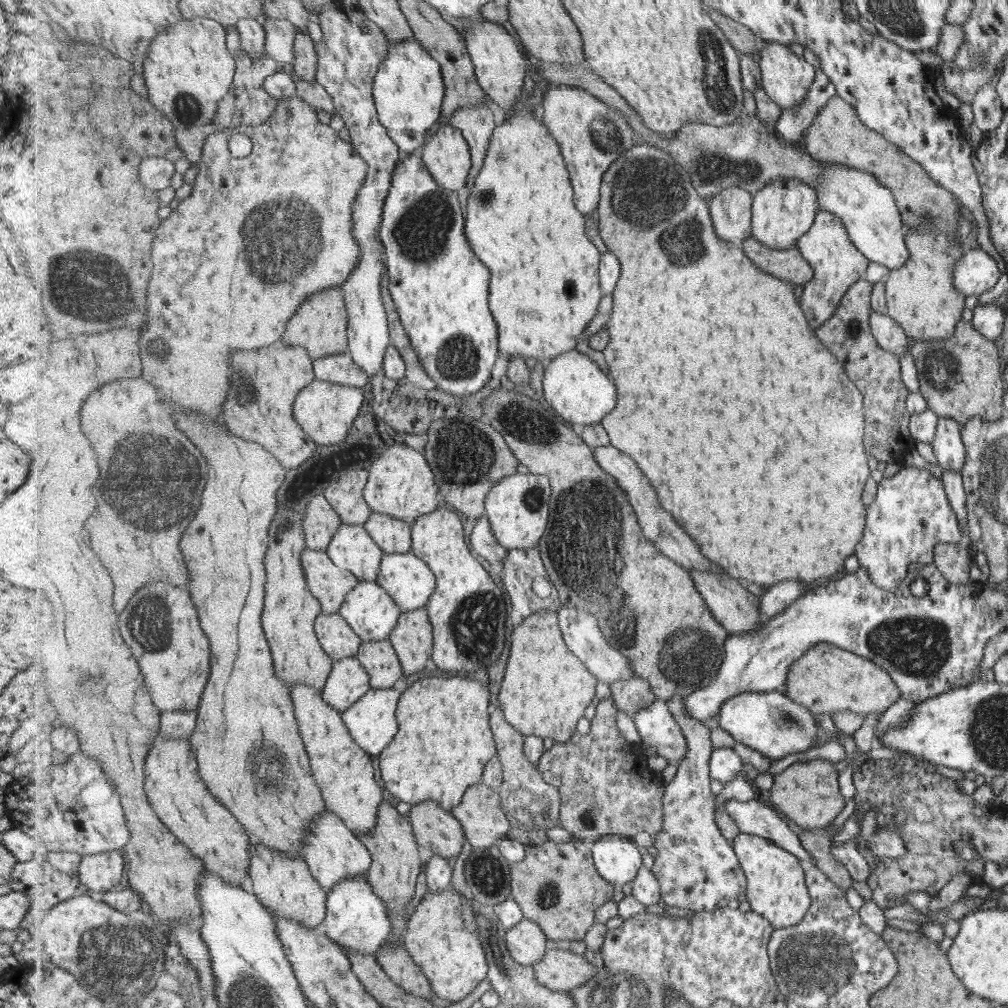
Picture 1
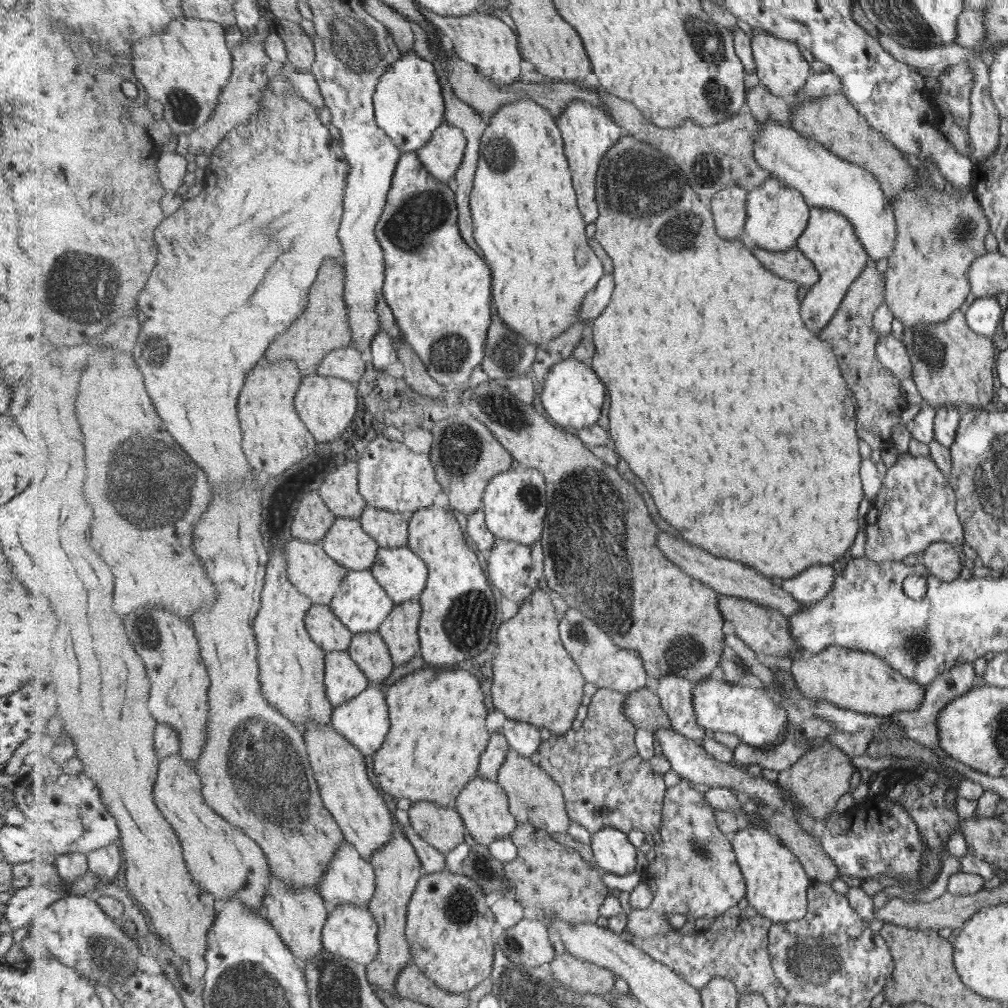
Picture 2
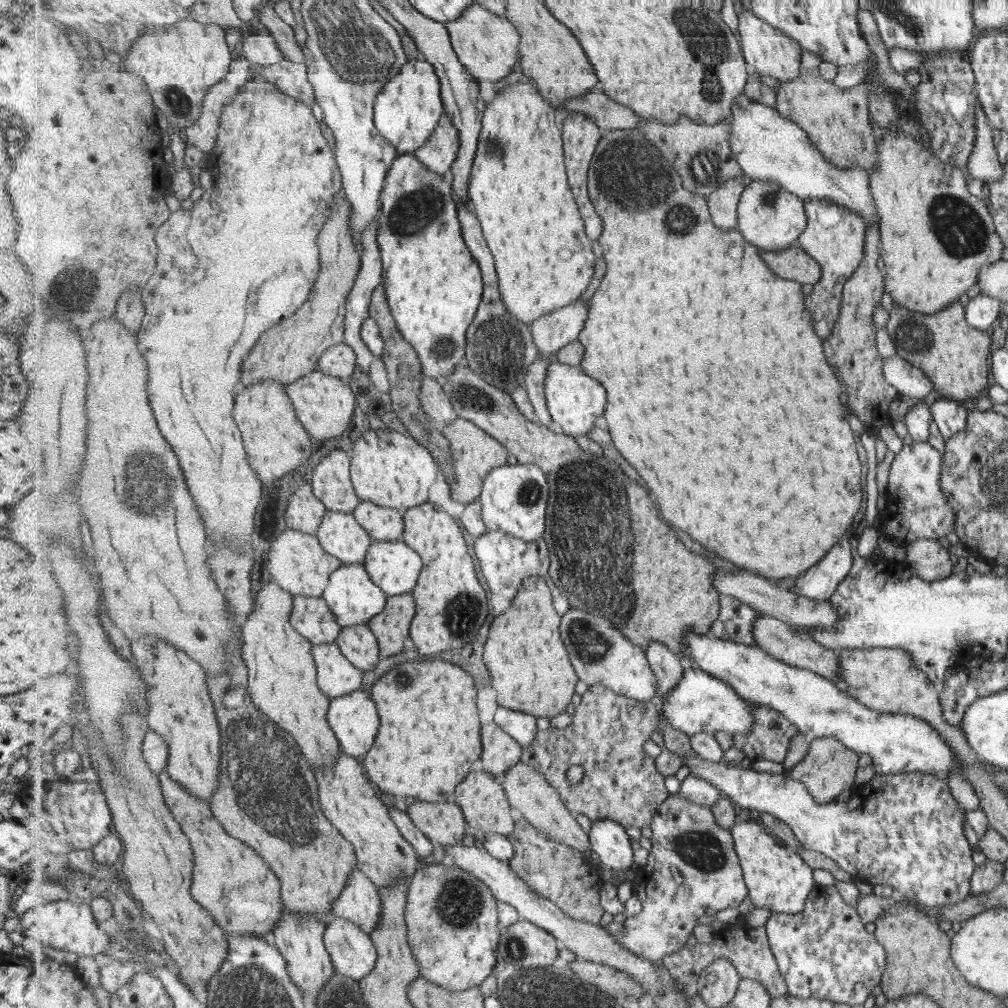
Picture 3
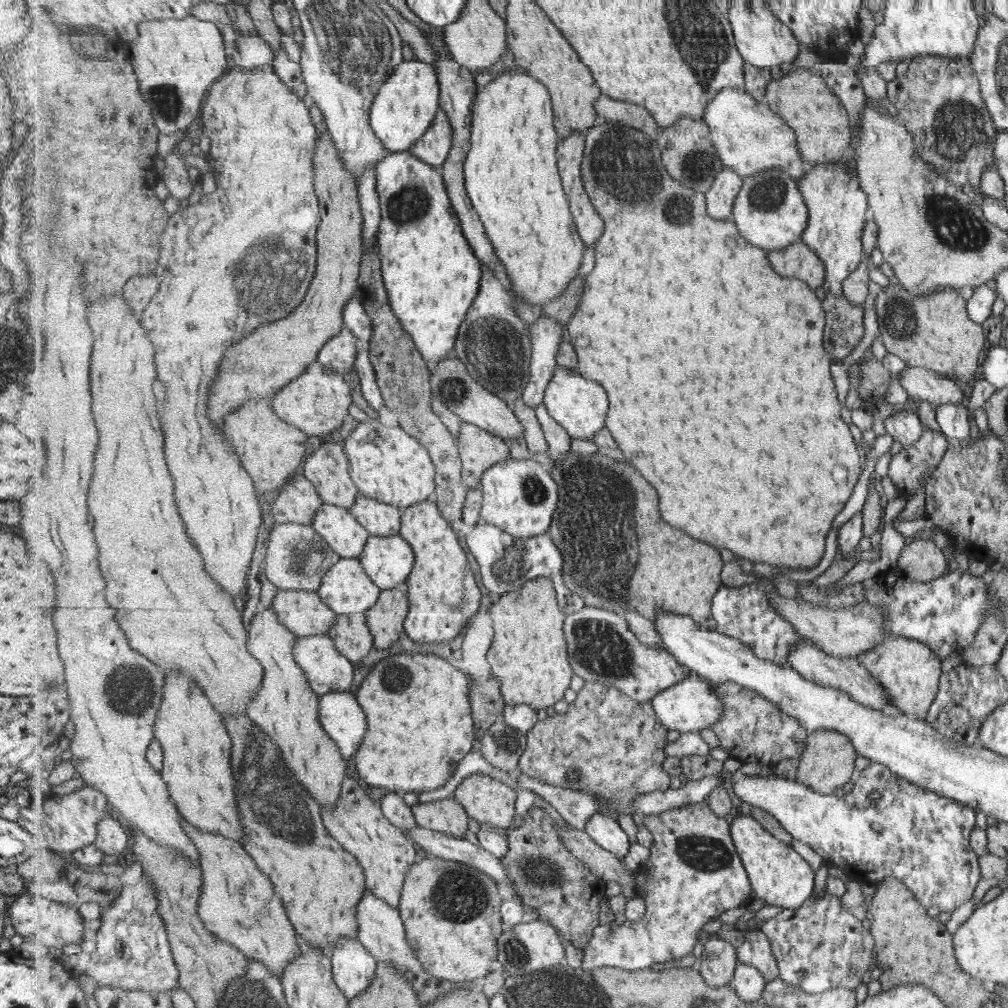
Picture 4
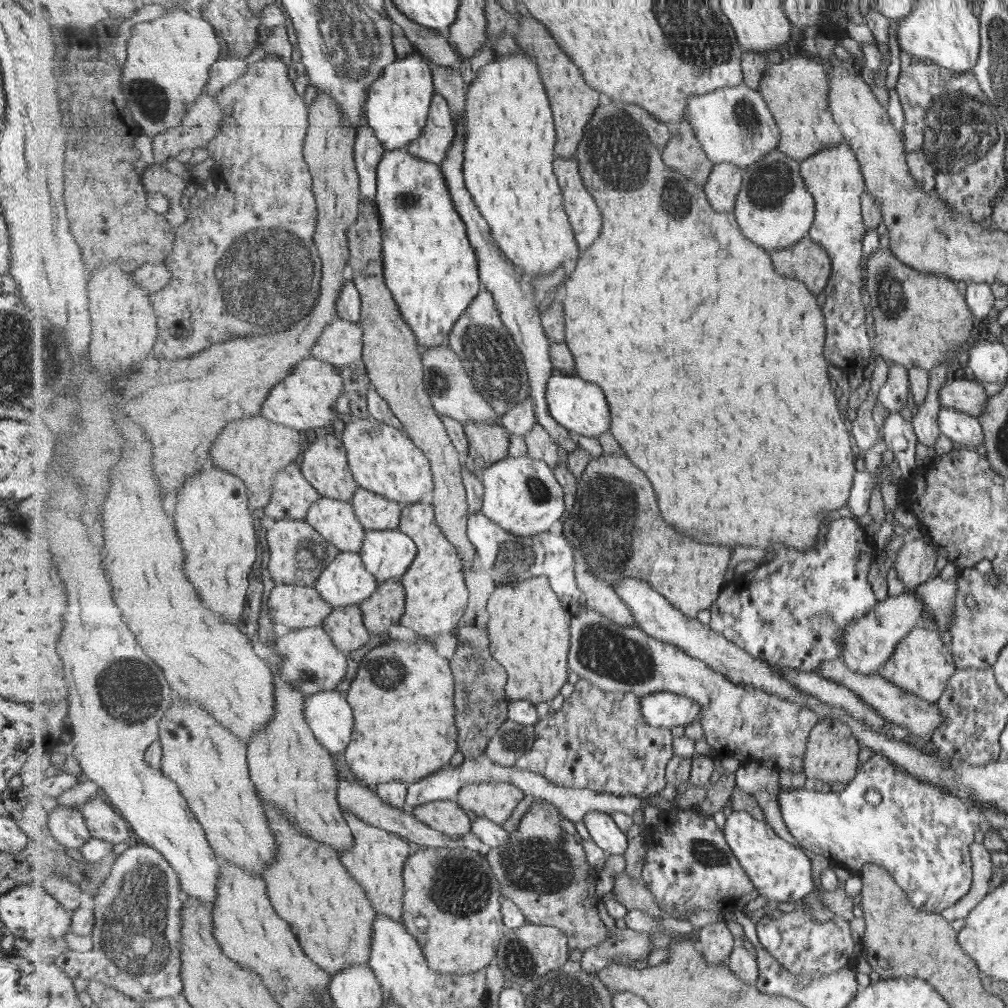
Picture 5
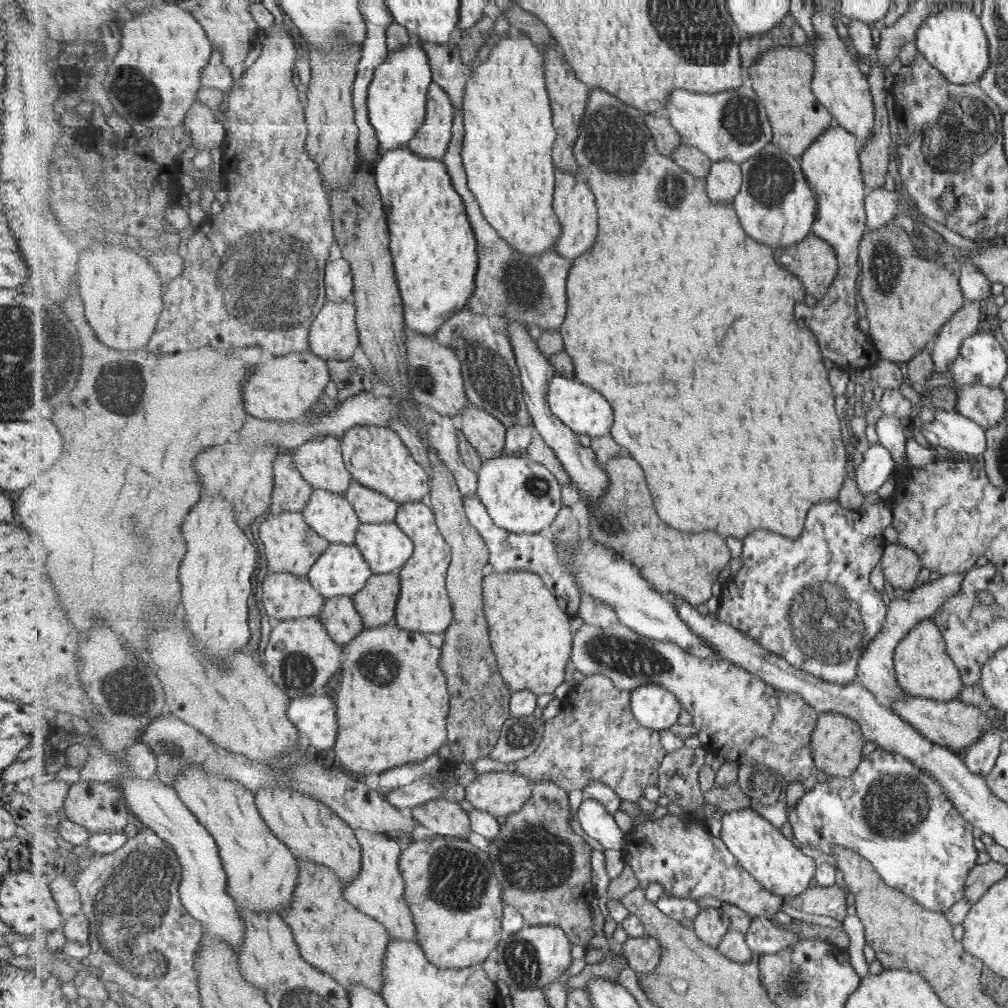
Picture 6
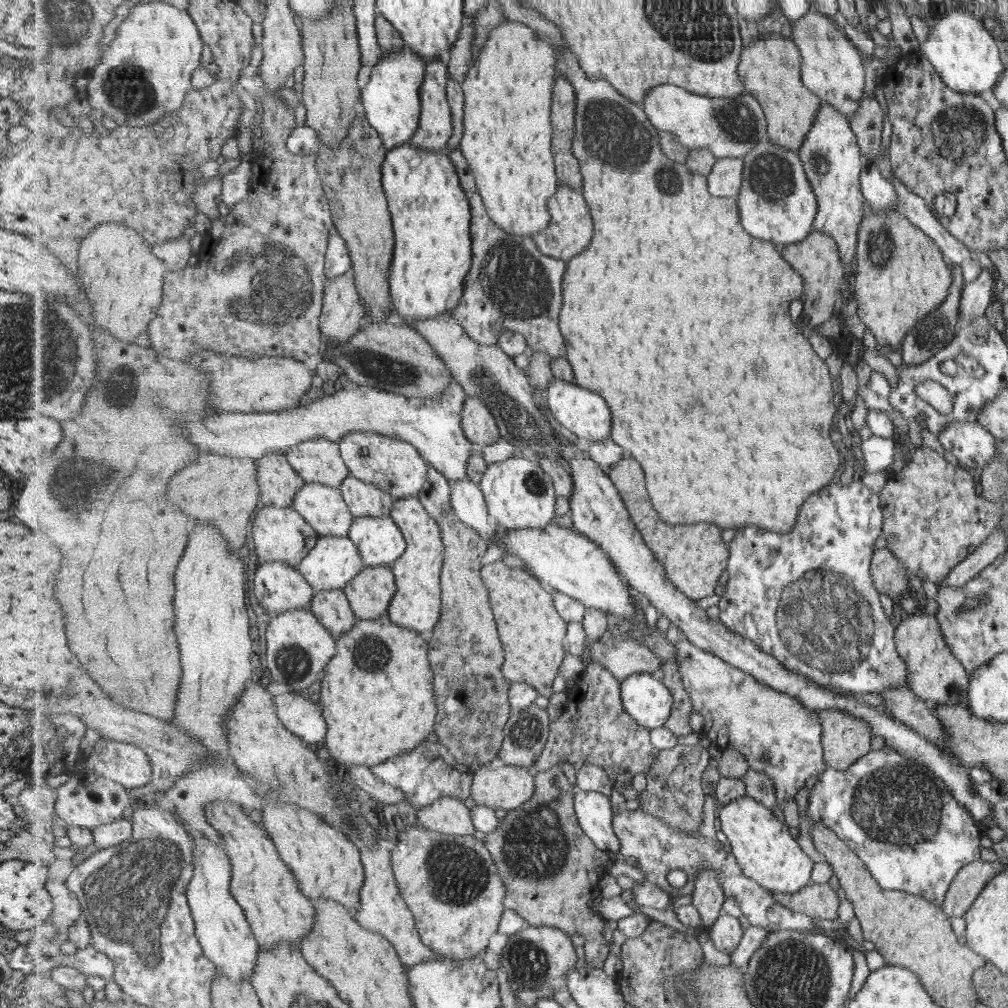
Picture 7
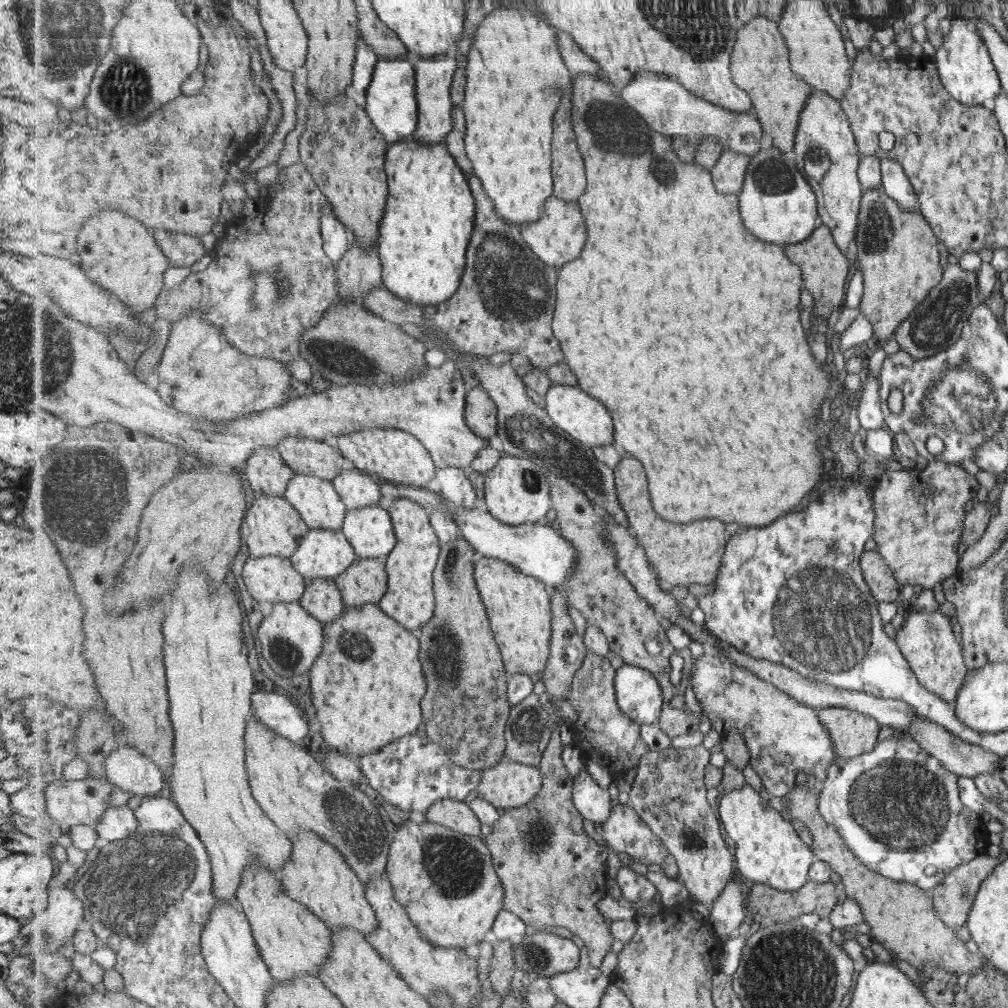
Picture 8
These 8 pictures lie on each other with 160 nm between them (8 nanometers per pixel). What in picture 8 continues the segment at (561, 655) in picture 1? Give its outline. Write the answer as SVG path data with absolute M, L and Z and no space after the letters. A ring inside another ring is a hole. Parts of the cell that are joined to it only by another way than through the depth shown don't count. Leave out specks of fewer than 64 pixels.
M479 556L475 573L506 671L509 675L521 673L541 677L551 656L553 630L552 595L547 584L522 573L507 561L491 557Z

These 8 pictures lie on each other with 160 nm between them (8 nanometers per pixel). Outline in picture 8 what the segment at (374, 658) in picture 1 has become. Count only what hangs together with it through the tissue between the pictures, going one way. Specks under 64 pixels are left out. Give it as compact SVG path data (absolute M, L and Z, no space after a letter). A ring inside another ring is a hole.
M333 579L307 581L307 592L299 601L304 609L324 625L337 622L347 608L341 589Z

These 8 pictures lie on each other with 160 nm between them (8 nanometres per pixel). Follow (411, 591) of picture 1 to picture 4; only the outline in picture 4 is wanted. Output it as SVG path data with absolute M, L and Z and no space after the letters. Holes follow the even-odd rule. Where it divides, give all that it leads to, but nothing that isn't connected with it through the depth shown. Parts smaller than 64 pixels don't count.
M401 534L372 536L359 559L373 582L387 590L405 587L416 563L416 553Z

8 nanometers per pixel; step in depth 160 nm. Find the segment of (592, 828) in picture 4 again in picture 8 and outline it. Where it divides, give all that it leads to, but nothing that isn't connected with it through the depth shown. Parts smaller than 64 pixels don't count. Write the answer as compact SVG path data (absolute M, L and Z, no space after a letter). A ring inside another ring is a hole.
M587 769L574 778L573 800L584 818L594 824L603 823L611 816L611 794L603 788Z

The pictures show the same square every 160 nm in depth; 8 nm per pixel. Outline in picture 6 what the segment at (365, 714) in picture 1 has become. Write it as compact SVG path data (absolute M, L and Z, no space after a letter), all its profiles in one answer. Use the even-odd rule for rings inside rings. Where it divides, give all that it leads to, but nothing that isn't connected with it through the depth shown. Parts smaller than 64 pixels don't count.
M322 694L292 697L288 717L303 738L318 750L335 748L340 732L338 704Z

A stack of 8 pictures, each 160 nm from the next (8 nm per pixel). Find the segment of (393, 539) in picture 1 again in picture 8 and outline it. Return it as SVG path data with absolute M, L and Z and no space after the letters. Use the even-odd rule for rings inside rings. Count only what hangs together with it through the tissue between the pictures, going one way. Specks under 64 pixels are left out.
M348 466L340 476L332 481L336 486L337 493L341 500L345 502L348 509L359 510L361 508L371 508L371 506L380 506L381 485L376 480L362 473L357 468Z

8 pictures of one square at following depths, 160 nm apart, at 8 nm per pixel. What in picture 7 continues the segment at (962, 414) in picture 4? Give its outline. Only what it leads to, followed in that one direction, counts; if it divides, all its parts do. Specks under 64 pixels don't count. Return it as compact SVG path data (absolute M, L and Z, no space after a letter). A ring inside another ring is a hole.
M951 422L946 424L937 434L937 439L940 442L949 457L955 461L962 463L968 470L979 471L983 468L994 454L996 454L997 439L987 432L977 422Z

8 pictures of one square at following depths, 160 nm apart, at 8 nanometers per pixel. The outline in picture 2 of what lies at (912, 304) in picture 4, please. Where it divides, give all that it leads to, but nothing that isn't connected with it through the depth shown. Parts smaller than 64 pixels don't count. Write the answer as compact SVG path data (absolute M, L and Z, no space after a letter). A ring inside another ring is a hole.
M961 312L953 315L943 323L929 324L923 323L921 326L904 327L904 335L898 339L907 348L908 359L912 365L912 380L919 392L923 405L930 405L935 409L937 407L949 405L959 410L967 408L981 409L986 404L993 404L997 400L997 359L1001 348L993 344L990 336L978 335L965 324Z

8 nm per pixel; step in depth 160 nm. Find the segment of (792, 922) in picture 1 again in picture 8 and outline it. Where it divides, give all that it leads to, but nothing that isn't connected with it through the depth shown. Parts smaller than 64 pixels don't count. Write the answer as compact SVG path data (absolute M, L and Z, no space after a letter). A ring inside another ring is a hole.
M745 784L721 796L718 814L726 834L736 843L734 856L739 874L753 883L763 883L782 891L796 891L809 881L813 847L807 846L791 821L771 808L751 785Z

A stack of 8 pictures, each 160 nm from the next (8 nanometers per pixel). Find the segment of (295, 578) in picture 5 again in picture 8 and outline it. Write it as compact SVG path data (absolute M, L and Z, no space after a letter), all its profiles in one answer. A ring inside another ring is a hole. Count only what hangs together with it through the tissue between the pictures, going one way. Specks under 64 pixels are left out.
M255 493L243 526L249 532L247 547L251 557L279 555L290 559L293 555L296 555L301 546L301 540L311 530L310 526L302 520L300 513L286 500L285 496L263 493Z

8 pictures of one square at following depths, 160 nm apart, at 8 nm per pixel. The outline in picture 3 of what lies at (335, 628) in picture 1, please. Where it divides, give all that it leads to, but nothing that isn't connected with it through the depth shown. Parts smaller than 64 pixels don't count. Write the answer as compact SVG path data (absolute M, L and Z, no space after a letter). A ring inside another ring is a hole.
M296 595L290 622L313 643L335 643L343 631L324 597Z

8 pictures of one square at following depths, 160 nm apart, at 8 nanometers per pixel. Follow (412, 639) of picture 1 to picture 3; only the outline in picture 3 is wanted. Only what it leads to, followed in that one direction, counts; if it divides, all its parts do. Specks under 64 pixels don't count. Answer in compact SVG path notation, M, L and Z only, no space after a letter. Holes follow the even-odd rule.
M412 593L388 597L384 612L368 624L379 640L383 659L392 658L402 652L410 636L413 619L416 618L417 605Z

